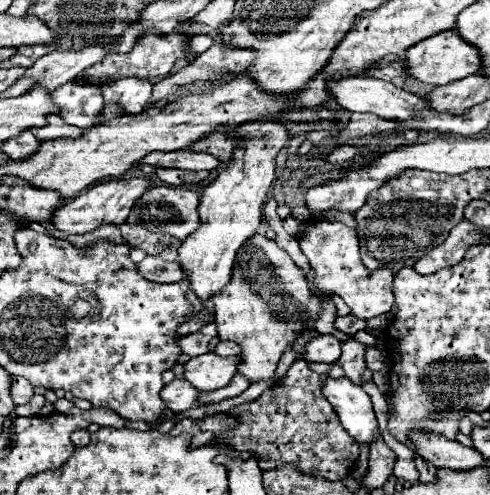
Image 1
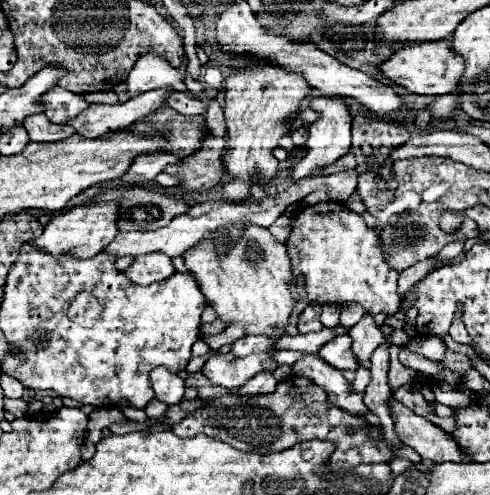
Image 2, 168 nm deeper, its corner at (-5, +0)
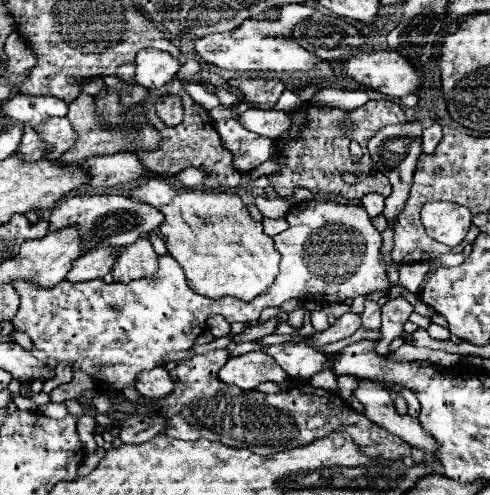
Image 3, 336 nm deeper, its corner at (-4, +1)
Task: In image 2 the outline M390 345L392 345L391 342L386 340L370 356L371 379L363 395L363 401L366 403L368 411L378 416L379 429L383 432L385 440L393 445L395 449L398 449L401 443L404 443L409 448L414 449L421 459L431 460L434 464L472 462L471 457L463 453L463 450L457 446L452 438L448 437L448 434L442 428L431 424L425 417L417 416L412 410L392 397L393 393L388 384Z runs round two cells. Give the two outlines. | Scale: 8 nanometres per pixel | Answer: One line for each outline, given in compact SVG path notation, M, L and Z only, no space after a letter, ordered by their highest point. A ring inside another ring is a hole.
M386 340L370 356L371 379L364 391L363 401L366 403L368 411L378 416L379 429L383 432L385 440L398 449L401 446L401 440L396 434L389 407L389 398L393 394L388 384L390 345L392 345L391 342Z
M394 397L389 398L389 407L399 440L414 449L421 459L431 460L434 464L472 462L442 428L417 416Z

